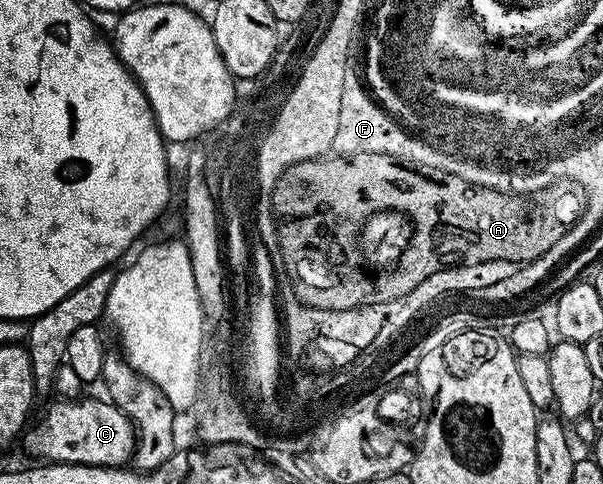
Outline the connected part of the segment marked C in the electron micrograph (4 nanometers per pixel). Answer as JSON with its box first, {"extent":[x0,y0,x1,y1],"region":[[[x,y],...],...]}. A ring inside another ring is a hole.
{"extent":[24,397,136,467],"region":[[[79,397],[75,400],[63,398],[62,403],[54,403],[46,412],[42,415],[42,420],[38,424],[35,422],[33,426],[25,432],[24,443],[27,443],[30,446],[30,451],[34,455],[39,455],[39,460],[49,461],[52,463],[71,463],[72,465],[88,465],[89,467],[122,467],[123,465],[129,464],[134,458],[134,447],[135,447],[135,438],[136,430],[134,424],[131,423],[130,418],[122,412],[118,406],[114,403],[107,401],[105,398],[102,399],[86,399],[87,397]]]}

